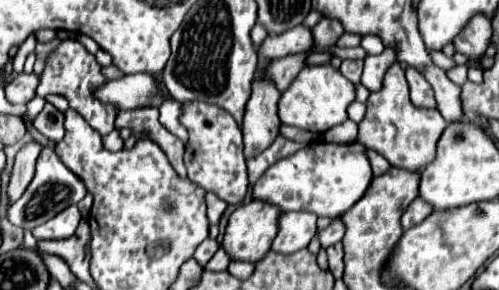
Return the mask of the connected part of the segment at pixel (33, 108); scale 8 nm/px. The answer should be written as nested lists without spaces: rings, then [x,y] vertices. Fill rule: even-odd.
[[[36,96],[36,98],[26,106],[26,112],[22,114],[22,120],[24,120],[24,122],[32,122],[32,118],[44,108],[44,104],[46,104],[46,100],[40,98],[40,96]]]

